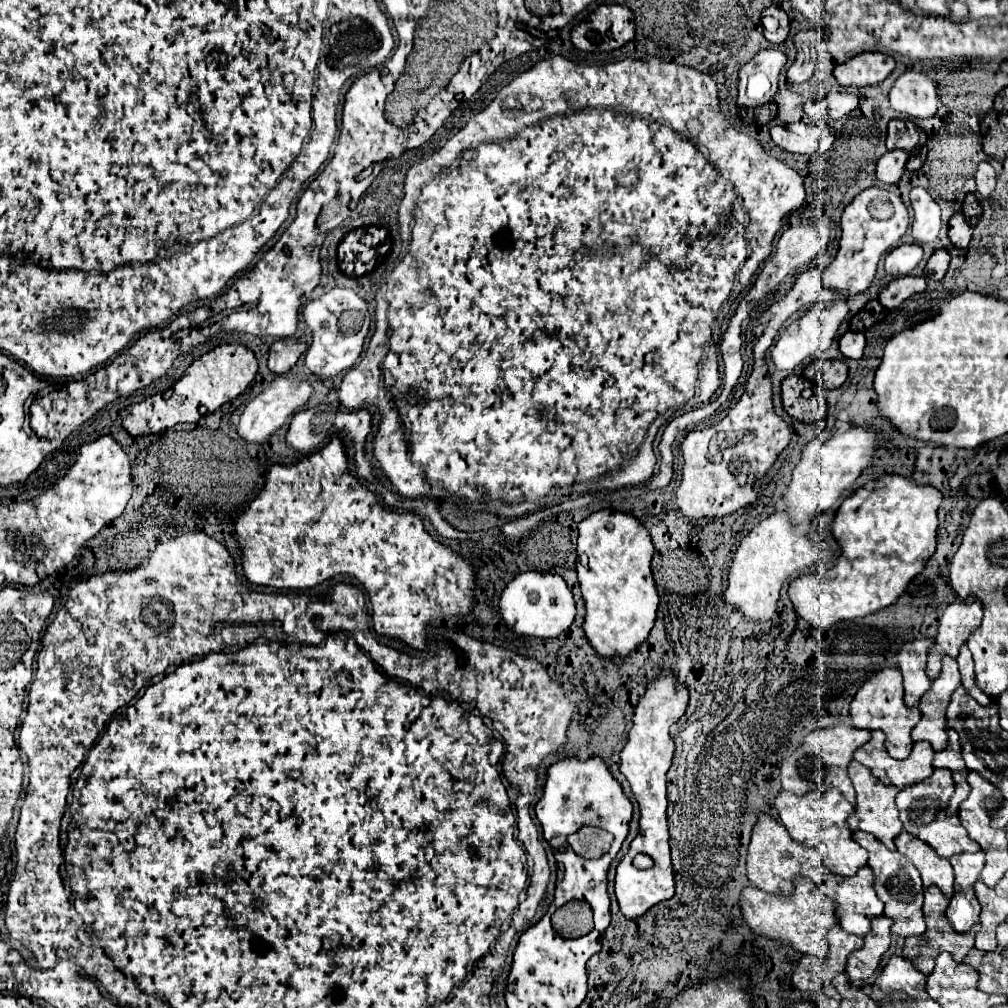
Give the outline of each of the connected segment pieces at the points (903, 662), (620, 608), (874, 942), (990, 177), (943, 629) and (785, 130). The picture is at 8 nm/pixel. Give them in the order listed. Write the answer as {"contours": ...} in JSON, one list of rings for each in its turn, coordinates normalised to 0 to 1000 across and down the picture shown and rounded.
{"contours":[[[[925,633],[899,637],[891,647],[891,663],[897,671],[897,696],[899,700],[909,700],[913,690],[923,683],[923,673],[919,671],[919,647],[927,639]]],[[[603,504],[585,510],[573,522],[571,567],[581,599],[577,623],[595,653],[621,653],[649,621],[655,593],[645,565],[647,548],[643,526],[625,510]]],[[[877,907],[865,911],[863,925],[857,929],[857,938],[841,948],[839,966],[845,974],[857,974],[867,966],[875,946],[883,940],[883,919],[885,913]]],[[[972,161],[970,169],[968,169],[968,185],[970,185],[968,192],[972,196],[980,196],[986,190],[986,185],[988,185],[986,167],[980,161]]],[[[968,591],[948,593],[944,599],[940,599],[933,613],[929,639],[923,645],[925,655],[929,649],[950,651],[952,641],[960,635],[968,621],[972,621],[972,615],[974,615],[974,597]]],[[[782,123],[782,125],[768,125],[764,129],[768,143],[780,151],[788,153],[808,153],[819,151],[827,141],[827,131],[821,123]]]]}

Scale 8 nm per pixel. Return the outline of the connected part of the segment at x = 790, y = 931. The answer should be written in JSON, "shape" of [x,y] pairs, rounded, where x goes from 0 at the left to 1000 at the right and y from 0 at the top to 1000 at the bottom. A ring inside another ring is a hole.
{"shape":[[[792,871],[790,879],[788,879],[788,887],[784,891],[774,891],[770,887],[760,887],[748,879],[742,879],[734,885],[734,907],[740,915],[740,919],[748,925],[748,927],[754,927],[758,931],[766,931],[778,938],[784,938],[796,946],[806,946],[806,948],[812,948],[812,950],[819,950],[821,946],[821,933],[819,933],[819,927],[821,923],[825,921],[825,917],[831,915],[831,911],[827,909],[827,895],[821,895],[821,891],[810,881],[810,877],[802,871]]]}

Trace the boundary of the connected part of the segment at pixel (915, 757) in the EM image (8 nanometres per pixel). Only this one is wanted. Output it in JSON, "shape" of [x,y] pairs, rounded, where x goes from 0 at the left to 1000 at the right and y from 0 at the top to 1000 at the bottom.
{"shape":[[[867,724],[863,736],[853,740],[853,744],[849,744],[847,752],[853,758],[861,760],[865,764],[865,768],[871,770],[877,778],[885,778],[895,784],[897,780],[917,774],[917,772],[921,772],[921,768],[925,768],[927,744],[925,744],[925,740],[921,740],[921,736],[907,736],[905,746],[899,754],[887,754],[877,744],[875,726]]]}

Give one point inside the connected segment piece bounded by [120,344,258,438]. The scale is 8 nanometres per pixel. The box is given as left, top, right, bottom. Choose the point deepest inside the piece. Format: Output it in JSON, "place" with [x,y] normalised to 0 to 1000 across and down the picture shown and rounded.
{"place":[217,373]}

